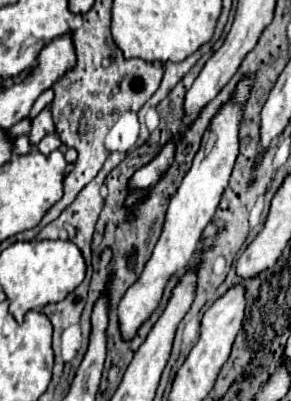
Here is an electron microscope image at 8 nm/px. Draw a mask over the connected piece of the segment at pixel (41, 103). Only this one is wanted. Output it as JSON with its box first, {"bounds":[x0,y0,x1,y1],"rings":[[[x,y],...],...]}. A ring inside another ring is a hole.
{"bounds":[30,88,54,118],"rings":[[[50,88],[43,92],[30,110],[30,118],[35,118],[54,98],[54,91]]]}

